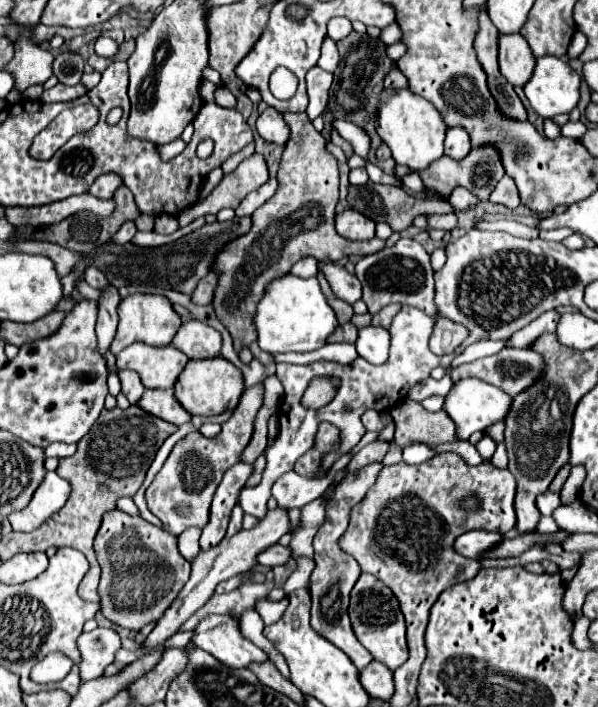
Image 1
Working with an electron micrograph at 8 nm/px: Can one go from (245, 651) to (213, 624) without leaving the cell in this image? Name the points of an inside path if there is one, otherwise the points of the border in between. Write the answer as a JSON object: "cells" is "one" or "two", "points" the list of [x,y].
{"cells":"one","points":[[241,652],[222,619]]}

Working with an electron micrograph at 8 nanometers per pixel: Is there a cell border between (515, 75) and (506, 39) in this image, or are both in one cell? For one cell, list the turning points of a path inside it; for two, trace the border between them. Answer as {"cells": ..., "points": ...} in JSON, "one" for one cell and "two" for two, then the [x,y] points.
{"cells":"one","points":[[511,57]]}

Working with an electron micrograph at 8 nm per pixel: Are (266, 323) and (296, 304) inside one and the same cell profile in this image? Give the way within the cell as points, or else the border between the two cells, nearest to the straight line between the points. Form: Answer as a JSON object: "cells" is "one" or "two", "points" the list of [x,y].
{"cells":"one","points":[[267,324]]}

